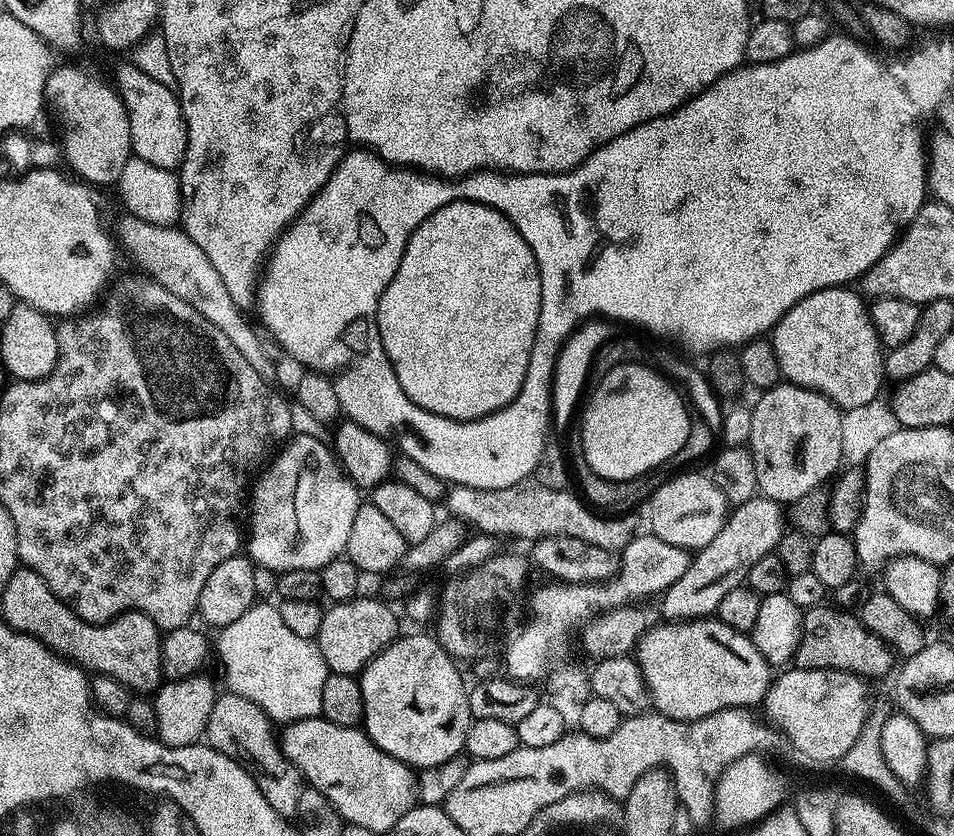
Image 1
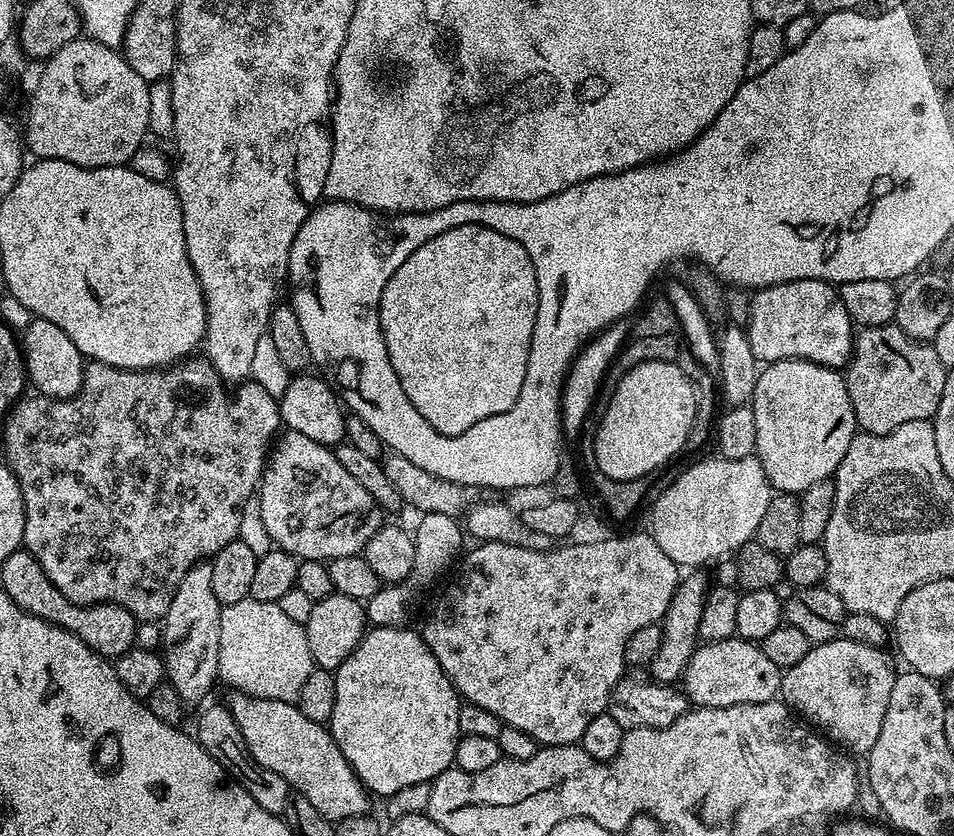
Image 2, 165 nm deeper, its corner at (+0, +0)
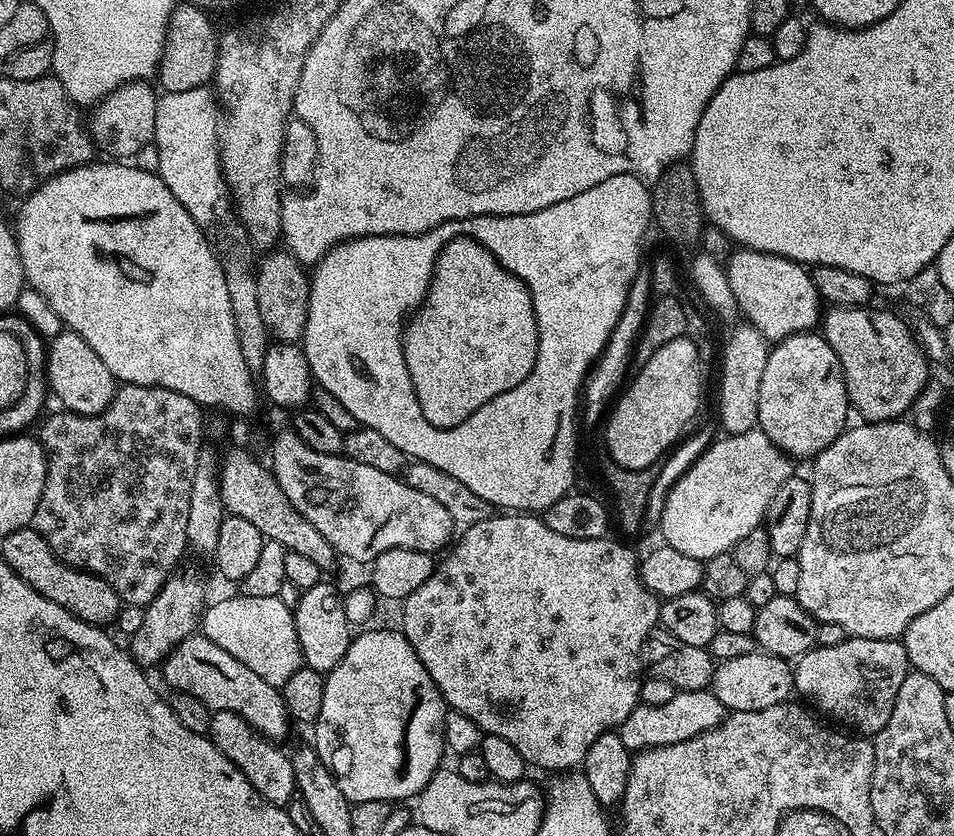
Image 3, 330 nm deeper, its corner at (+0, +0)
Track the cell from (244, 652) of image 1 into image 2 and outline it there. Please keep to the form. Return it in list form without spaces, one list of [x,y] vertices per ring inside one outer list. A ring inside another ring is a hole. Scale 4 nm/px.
[[[251,598],[223,605],[220,617],[222,618],[222,638],[218,642],[219,679],[225,680],[229,684],[227,686],[229,689],[256,696],[259,700],[270,698],[295,701],[314,667],[310,654],[310,642],[306,642],[303,624],[294,622],[285,615],[277,603],[258,602]]]

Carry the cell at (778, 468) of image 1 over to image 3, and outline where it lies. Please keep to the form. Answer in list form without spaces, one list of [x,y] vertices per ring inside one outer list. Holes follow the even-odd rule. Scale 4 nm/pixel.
[[[797,332],[775,343],[759,387],[760,431],[789,457],[814,458],[843,432],[848,412],[850,403],[841,364],[822,335]]]

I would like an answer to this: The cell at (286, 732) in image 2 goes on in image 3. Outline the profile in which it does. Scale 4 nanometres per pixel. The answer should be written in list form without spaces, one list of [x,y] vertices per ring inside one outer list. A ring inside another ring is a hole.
[[[202,634],[187,636],[177,645],[165,658],[162,671],[169,689],[194,694],[194,698],[206,702],[213,712],[230,710],[246,718],[246,722],[250,722],[250,726],[267,740],[283,741],[283,736],[288,732],[290,717],[280,689],[266,682],[266,678],[254,674],[250,666],[238,662],[234,654],[226,654],[222,646],[214,646],[214,642]]]

